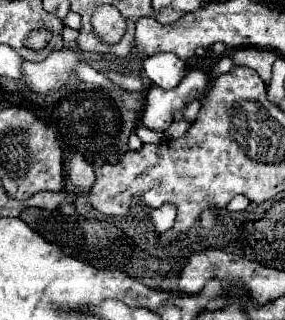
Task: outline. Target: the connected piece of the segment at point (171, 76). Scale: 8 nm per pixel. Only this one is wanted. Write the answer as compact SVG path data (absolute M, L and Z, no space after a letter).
M159 53L159 55L151 55L151 59L143 61L143 71L151 79L151 83L155 83L163 89L171 89L183 79L185 65L175 55Z

